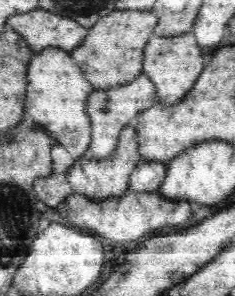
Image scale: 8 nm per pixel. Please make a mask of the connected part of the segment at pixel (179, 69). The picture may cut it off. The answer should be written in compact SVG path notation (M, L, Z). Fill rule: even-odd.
M186 31L181 35L152 35L144 49L143 70L154 82L158 102L165 104L178 103L191 90L197 77L205 68L205 54L195 39L194 31Z

